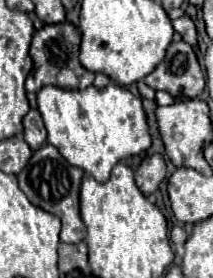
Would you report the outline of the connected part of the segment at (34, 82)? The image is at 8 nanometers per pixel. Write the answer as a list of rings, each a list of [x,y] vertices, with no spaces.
[[[55,23],[55,25],[43,25],[39,31],[35,31],[33,41],[31,41],[31,59],[33,59],[33,71],[29,73],[25,81],[27,91],[39,91],[45,85],[57,85],[57,75],[61,69],[71,69],[79,77],[79,89],[87,89],[95,75],[87,71],[79,63],[79,45],[81,45],[81,33],[73,23]]]

